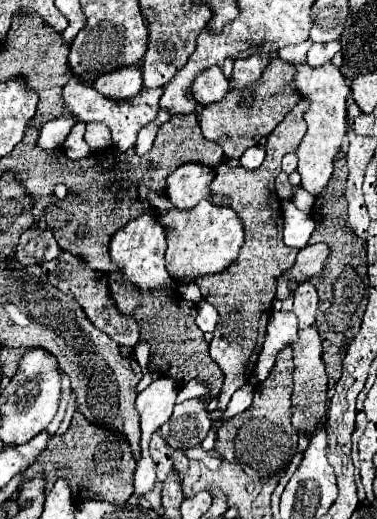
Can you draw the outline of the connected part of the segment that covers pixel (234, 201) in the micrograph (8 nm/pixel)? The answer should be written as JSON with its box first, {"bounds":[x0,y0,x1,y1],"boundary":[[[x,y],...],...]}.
{"bounds":[196,99,306,413],"boundary":[[[300,99],[294,109],[284,117],[284,121],[272,131],[272,135],[268,137],[268,145],[266,145],[266,161],[262,163],[260,169],[254,169],[254,171],[248,171],[244,167],[224,167],[218,165],[214,169],[214,179],[210,183],[210,195],[212,195],[212,203],[214,205],[224,205],[220,199],[224,197],[230,197],[230,203],[228,207],[232,207],[242,225],[244,225],[244,245],[236,257],[236,261],[226,267],[226,271],[220,271],[220,273],[214,273],[214,275],[204,275],[204,277],[198,277],[196,279],[196,285],[200,287],[202,291],[202,297],[214,305],[218,309],[218,315],[220,315],[220,321],[218,321],[218,327],[214,329],[214,339],[210,341],[210,357],[220,365],[220,369],[224,371],[226,379],[224,379],[224,385],[222,385],[222,391],[220,391],[220,403],[218,403],[218,411],[222,413],[232,397],[232,393],[236,389],[240,389],[244,383],[248,383],[254,367],[256,367],[256,359],[258,359],[258,351],[262,349],[262,343],[264,343],[264,335],[266,335],[266,325],[268,325],[268,319],[270,319],[270,313],[272,313],[272,301],[274,301],[274,295],[276,295],[276,281],[280,275],[284,275],[284,271],[288,271],[294,263],[296,263],[296,255],[298,255],[298,249],[292,249],[292,247],[286,247],[282,243],[282,211],[280,211],[280,199],[274,191],[274,179],[276,175],[280,173],[280,161],[286,153],[292,153],[298,143],[302,141],[302,137],[306,135],[306,121],[304,121],[304,111],[306,111],[306,99]]]}

